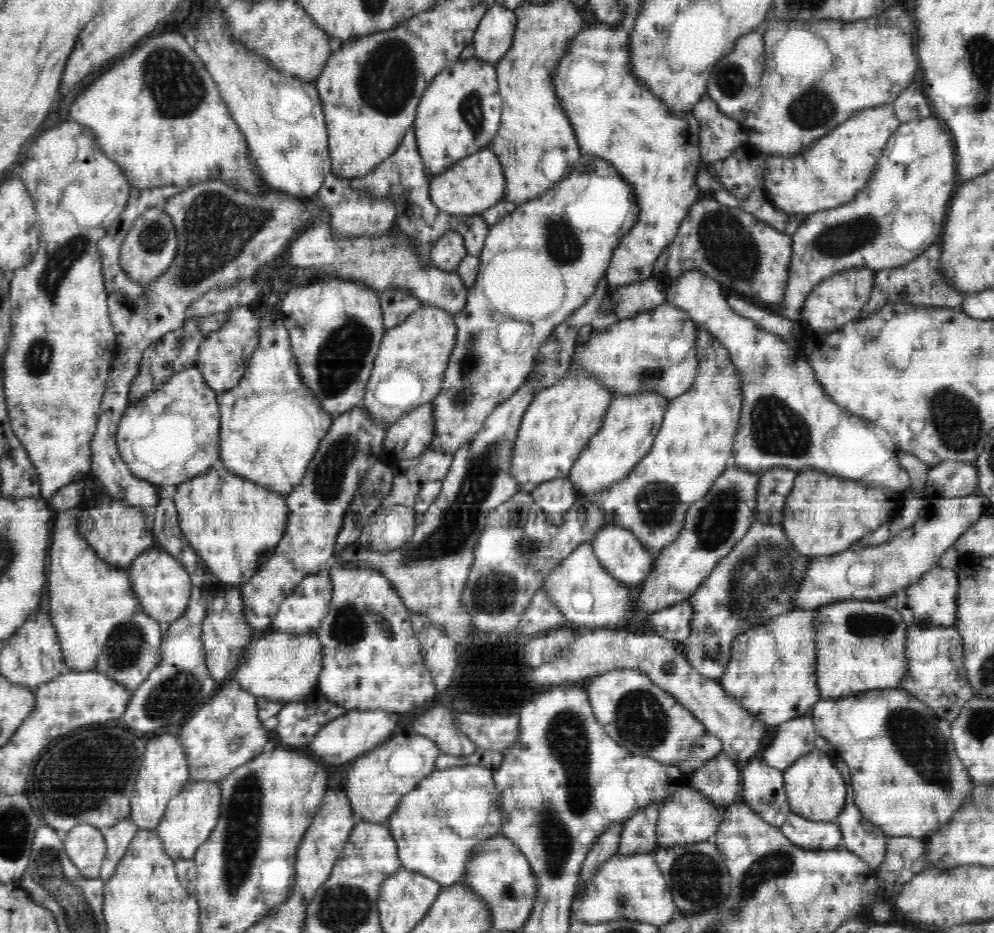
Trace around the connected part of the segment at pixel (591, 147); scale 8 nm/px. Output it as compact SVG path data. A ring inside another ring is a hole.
M587 24L560 58L552 80L564 113L574 127L581 155L598 156L612 163L616 173L632 185L634 202L638 205L638 220L612 252L604 278L610 289L653 278L656 258L669 248L668 244L675 239L682 220L701 191L696 185L696 174L702 162L700 125L692 111L676 115L636 79L630 68L628 44L630 30L627 25L612 28ZM578 62L590 62L588 66L596 62L604 68L604 78L598 82L598 88L592 84L586 86L586 76L584 84L580 82L580 86L576 86L578 78L582 78Z

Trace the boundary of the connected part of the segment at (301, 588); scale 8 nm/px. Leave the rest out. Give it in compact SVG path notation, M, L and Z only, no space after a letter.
M328 571L306 576L280 604L271 626L280 632L315 634L330 610L331 594Z

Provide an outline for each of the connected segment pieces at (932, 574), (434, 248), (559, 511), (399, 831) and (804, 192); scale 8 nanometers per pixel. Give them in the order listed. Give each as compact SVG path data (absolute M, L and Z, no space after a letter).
M940 563L934 568L924 572L916 584L910 584L903 591L898 591L897 604L895 606L902 615L904 622L912 625L926 627L947 627L956 622L956 596L958 596L957 570L943 568Z
M446 231L431 247L430 264L448 272L456 272L467 255L462 235Z
M567 477L547 480L532 490L532 499L542 508L547 522L559 525L564 515L575 506L579 493Z
M478 764L434 769L418 786L407 792L387 819L386 825L397 845L402 869L428 876L442 886L460 883L467 872L468 862L475 856L475 849L502 832L500 792L494 788L493 771Z
M892 103L870 107L857 111L800 155L766 157L764 191L768 199L778 209L793 215L810 215L846 204L871 179L886 144L891 142L892 133L901 123Z

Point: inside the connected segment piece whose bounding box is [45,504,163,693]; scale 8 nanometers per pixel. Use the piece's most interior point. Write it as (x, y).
(101, 626)

